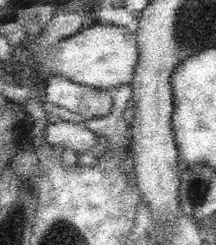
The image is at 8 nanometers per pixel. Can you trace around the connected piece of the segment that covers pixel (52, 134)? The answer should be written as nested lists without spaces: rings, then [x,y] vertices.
[[[60,121],[60,123],[49,124],[45,129],[46,142],[50,146],[60,145],[64,148],[77,149],[83,151],[90,150],[95,146],[96,134],[84,127],[83,123]]]

